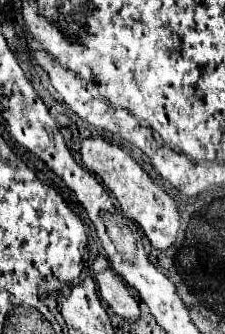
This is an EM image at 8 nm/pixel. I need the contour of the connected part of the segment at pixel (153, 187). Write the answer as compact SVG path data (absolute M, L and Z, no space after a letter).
M102 138L84 140L80 154L82 154L84 168L88 168L104 186L104 190L110 194L116 210L132 222L136 222L154 248L168 250L176 242L178 228L180 228L180 208L178 208L176 200L172 196L168 196L158 184L154 184L152 178L144 172L144 168L130 154L126 154L122 148L110 144Z

